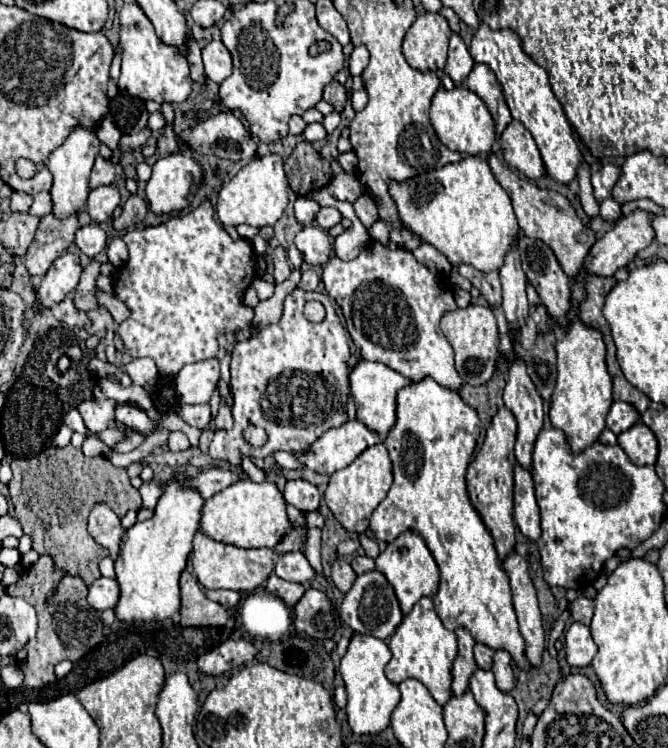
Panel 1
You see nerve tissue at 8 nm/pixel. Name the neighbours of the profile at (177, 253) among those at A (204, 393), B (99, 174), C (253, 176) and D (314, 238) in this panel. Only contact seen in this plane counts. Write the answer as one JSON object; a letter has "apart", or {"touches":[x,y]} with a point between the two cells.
{"A":{"touches":[191,363]},"B":"apart","C":{"touches":[219,220]},"D":"apart"}

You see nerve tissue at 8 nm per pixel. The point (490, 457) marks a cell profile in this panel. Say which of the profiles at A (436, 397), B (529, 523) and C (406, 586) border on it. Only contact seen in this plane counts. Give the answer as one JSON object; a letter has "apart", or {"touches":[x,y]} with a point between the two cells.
{"A":{"touches":[479,513]},"B":{"touches":[513,496]},"C":"apart"}

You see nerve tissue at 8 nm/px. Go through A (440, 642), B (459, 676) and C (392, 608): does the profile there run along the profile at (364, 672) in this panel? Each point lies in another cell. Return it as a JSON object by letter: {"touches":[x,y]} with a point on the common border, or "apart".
{"A":{"touches":[387,663]},"B":"apart","C":{"touches":[370,635]}}

